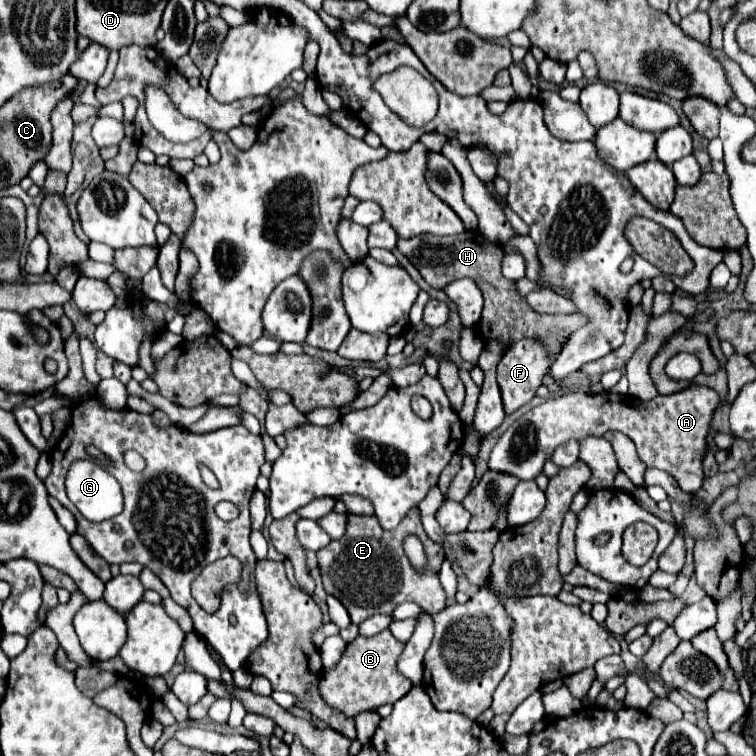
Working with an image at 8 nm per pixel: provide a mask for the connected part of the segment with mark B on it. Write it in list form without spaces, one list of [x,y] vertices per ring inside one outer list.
[[[389,629],[377,633],[375,637],[359,635],[345,649],[337,667],[325,671],[325,675],[321,677],[321,683],[319,683],[319,695],[323,697],[323,701],[329,707],[341,711],[347,717],[353,717],[361,711],[375,711],[377,707],[381,707],[385,703],[393,705],[403,695],[407,695],[411,689],[411,681],[405,679],[397,671],[397,659],[401,655],[403,647],[405,647],[405,643],[397,641]]]

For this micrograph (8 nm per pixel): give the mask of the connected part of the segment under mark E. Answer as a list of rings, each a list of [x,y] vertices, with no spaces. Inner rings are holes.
[[[418,508],[411,509],[399,527],[391,531],[381,529],[375,515],[363,517],[347,513],[347,535],[317,551],[323,587],[329,595],[337,597],[345,605],[353,625],[359,625],[377,613],[391,615],[393,609],[405,601],[415,601],[427,613],[439,613],[445,609],[445,593],[439,583],[439,569],[445,561],[445,551],[427,536],[419,513]],[[410,534],[417,535],[429,553],[429,569],[425,573],[413,571],[403,553],[403,539]],[[391,551],[395,553],[397,563],[391,563]]]

